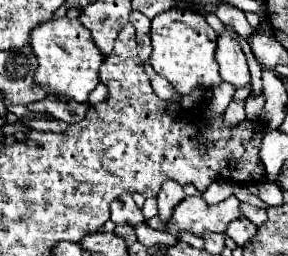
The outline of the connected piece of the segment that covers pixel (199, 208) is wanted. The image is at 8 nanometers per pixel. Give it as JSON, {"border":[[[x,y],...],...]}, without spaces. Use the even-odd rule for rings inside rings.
{"border":[[[187,196],[175,208],[173,218],[167,224],[167,230],[177,236],[181,230],[191,230],[201,236],[207,230],[225,232],[227,224],[241,218],[241,202],[235,196],[219,204],[207,204],[201,196]]]}

